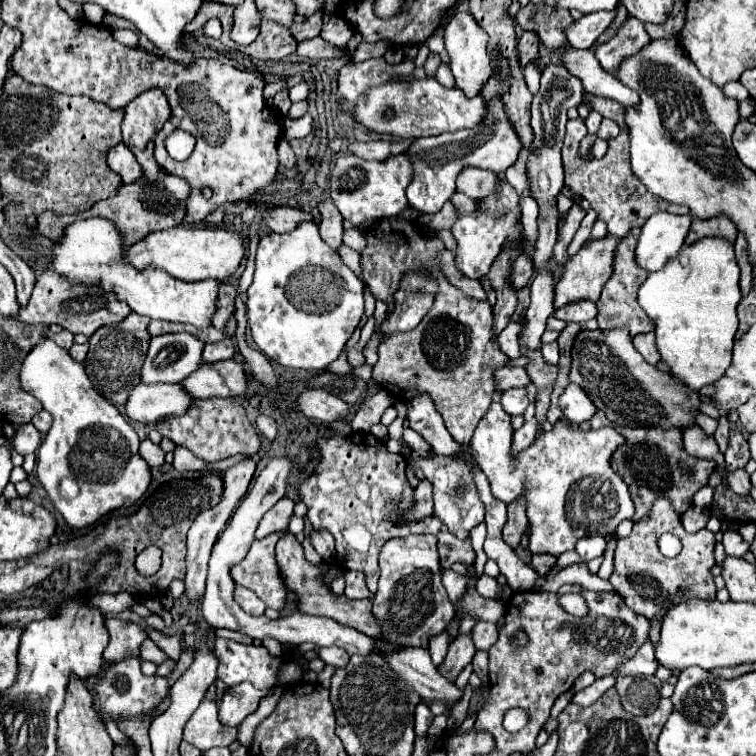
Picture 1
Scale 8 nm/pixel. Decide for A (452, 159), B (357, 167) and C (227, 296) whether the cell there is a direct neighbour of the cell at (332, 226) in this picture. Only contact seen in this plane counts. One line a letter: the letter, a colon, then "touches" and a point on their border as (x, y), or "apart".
A: apart
B: touches (336, 207)
C: apart

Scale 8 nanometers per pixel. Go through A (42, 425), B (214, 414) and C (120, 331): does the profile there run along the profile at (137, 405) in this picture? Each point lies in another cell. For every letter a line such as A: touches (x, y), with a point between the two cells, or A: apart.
A: apart
B: touches (176, 415)
C: touches (130, 392)

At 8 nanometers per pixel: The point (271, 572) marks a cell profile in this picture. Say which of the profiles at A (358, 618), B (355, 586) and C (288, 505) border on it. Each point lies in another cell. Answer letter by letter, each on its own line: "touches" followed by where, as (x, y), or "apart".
A: touches (278, 564)
B: apart
C: touches (269, 535)

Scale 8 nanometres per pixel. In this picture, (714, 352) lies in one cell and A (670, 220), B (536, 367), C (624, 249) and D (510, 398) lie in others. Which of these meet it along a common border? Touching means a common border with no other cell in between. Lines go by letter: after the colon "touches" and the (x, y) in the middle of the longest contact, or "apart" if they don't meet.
A: touches (668, 261)
B: apart
C: touches (642, 306)
D: apart

